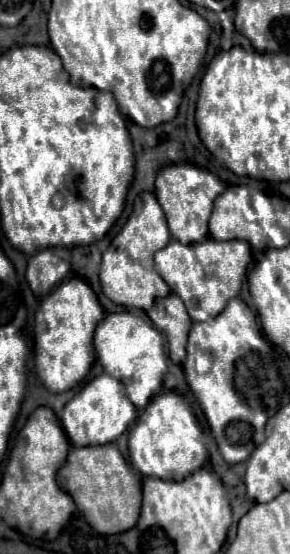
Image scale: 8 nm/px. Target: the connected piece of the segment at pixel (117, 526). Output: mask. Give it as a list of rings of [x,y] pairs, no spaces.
[[[115,443],[71,449],[67,463],[57,471],[57,483],[75,499],[77,509],[97,533],[117,535],[131,529],[139,519],[141,479],[129,469]]]

